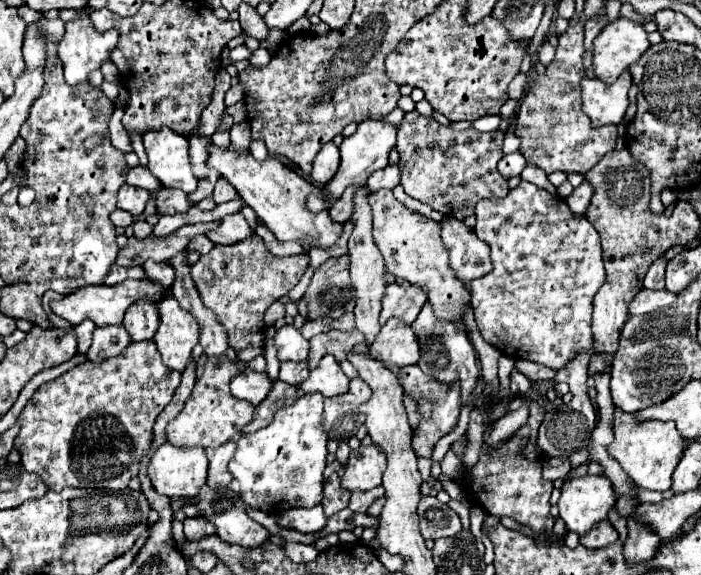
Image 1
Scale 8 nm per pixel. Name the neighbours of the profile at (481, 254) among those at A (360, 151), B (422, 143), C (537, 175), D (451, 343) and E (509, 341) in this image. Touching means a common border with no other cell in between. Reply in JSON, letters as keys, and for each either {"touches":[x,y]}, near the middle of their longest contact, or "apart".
{"A":"apart","B":{"touches":[454,218]},"C":"apart","D":"apart","E":{"touches":[489,255]}}

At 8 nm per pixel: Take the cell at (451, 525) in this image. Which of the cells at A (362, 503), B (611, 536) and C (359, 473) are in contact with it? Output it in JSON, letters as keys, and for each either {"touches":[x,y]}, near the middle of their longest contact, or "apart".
{"A":"apart","B":"apart","C":"apart"}

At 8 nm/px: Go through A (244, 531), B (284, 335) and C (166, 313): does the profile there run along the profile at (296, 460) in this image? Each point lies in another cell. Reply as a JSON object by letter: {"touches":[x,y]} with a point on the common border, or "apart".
{"A":{"touches":[238,492]},"B":"apart","C":"apart"}

